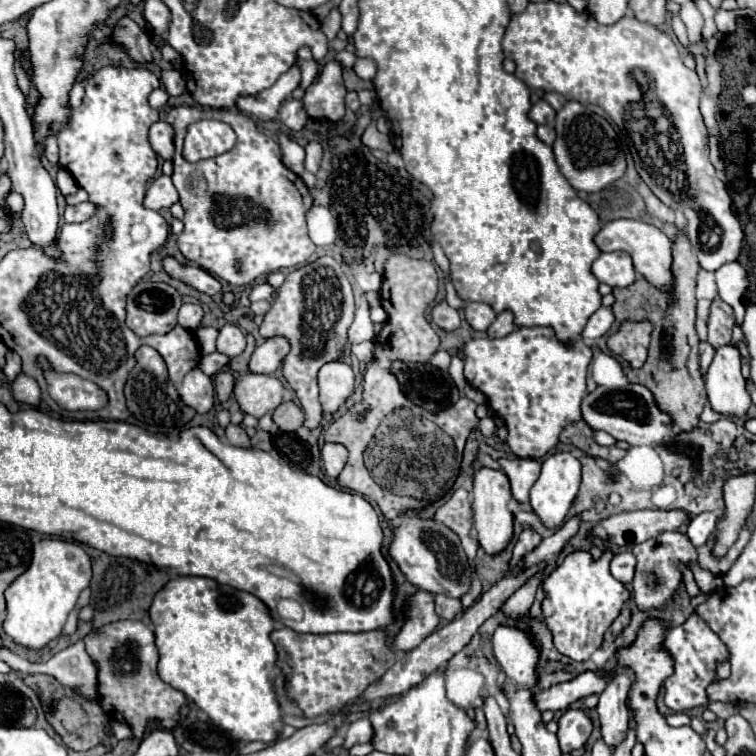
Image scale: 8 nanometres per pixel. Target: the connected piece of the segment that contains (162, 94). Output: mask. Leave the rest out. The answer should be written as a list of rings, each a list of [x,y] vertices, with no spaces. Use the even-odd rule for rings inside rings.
[[[159,87],[159,89],[155,89],[155,91],[149,95],[149,105],[151,105],[153,109],[161,109],[161,107],[167,105],[167,99],[169,99],[167,91],[165,91],[163,87]]]

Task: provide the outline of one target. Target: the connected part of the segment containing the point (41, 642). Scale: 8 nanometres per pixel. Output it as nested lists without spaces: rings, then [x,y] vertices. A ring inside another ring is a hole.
[[[43,539],[33,549],[33,561],[29,569],[19,575],[5,591],[7,615],[3,631],[21,647],[39,651],[63,631],[69,611],[75,607],[79,593],[91,583],[89,555],[71,541]]]

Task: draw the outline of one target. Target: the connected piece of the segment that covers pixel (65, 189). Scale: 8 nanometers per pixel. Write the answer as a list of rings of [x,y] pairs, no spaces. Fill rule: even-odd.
[[[59,169],[55,183],[57,183],[57,187],[59,187],[59,191],[61,191],[63,195],[71,195],[71,193],[77,191],[77,185],[75,185],[73,177],[71,177],[65,169]]]

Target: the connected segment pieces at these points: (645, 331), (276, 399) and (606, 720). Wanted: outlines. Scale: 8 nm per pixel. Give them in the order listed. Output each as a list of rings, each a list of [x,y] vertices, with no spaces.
[[[641,321],[641,323],[623,323],[621,331],[609,337],[607,345],[611,351],[621,355],[631,363],[631,367],[643,365],[647,359],[647,345],[649,345],[649,335],[651,335],[651,323]]]
[[[247,373],[237,379],[233,395],[247,415],[259,419],[283,403],[283,383],[273,375]]]
[[[617,673],[609,679],[607,687],[599,695],[599,721],[601,721],[601,733],[607,745],[617,747],[629,729],[629,697],[631,689],[631,677],[625,673]]]

